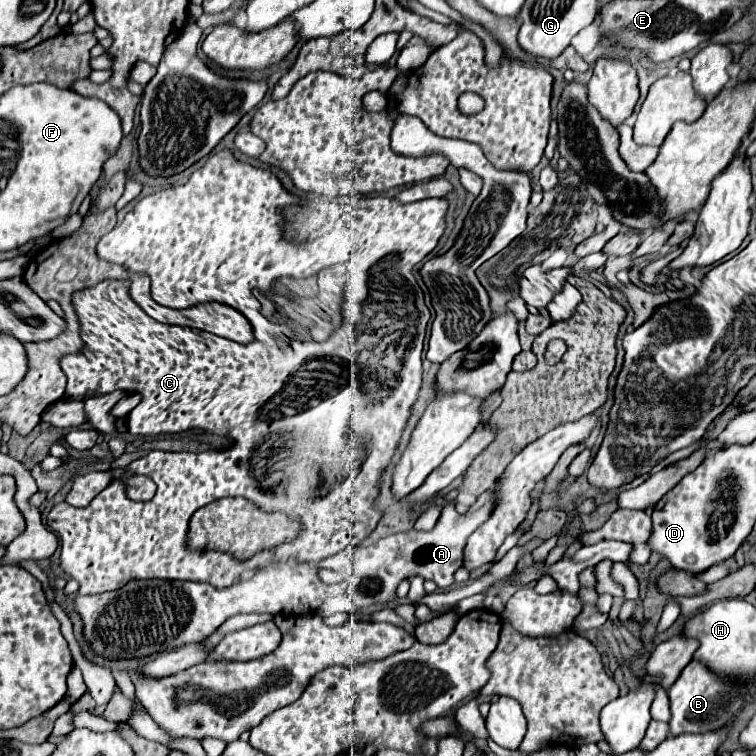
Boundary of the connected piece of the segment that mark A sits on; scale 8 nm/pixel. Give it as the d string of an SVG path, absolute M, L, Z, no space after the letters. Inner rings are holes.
M489 489L479 495L479 499L469 507L465 515L459 515L453 505L447 505L441 511L437 525L427 533L411 529L405 533L383 537L373 545L359 545L355 549L351 575L345 581L345 593L351 597L353 607L367 609L371 605L383 605L387 601L393 601L397 597L395 595L397 585L411 575L421 575L425 579L431 579L441 589L451 587L453 573L463 565L463 547L467 543L467 537L481 523L485 523L485 519L491 517L495 505L497 505L495 493Z

